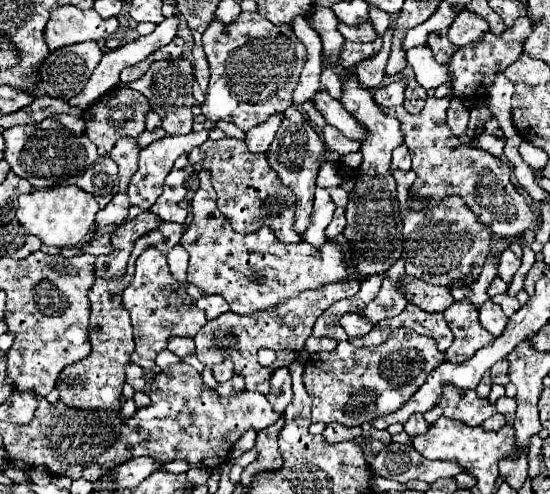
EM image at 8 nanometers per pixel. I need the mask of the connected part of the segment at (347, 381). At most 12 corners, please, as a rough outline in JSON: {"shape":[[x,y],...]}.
{"shape":[[407,328],[339,342],[303,372],[313,422],[399,410],[445,362]]}

